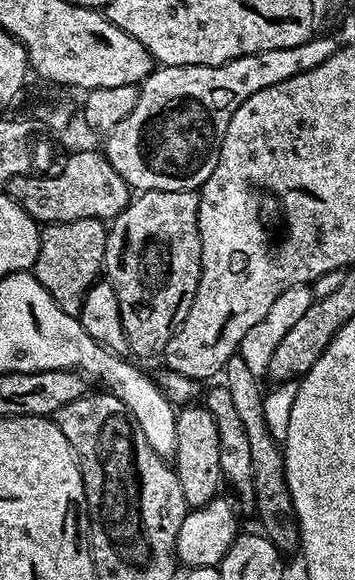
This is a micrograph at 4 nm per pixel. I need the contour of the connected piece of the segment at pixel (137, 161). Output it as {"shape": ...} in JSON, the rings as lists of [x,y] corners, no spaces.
{"shape":[[[314,37],[294,48],[270,48],[266,52],[254,52],[250,56],[235,58],[221,66],[160,66],[153,69],[139,87],[140,95],[138,104],[134,104],[134,112],[130,112],[130,116],[126,116],[122,124],[107,131],[105,138],[108,139],[105,140],[104,146],[102,145],[104,157],[110,160],[110,164],[114,164],[114,172],[118,172],[118,176],[122,176],[122,180],[126,180],[126,184],[133,191],[199,191],[204,182],[210,180],[214,164],[218,164],[230,116],[234,116],[237,108],[246,100],[250,100],[254,92],[262,92],[262,88],[282,84],[282,80],[290,80],[290,76],[310,72],[310,68],[318,68],[318,64],[330,60],[330,56],[334,56],[338,49],[338,42],[324,37]]]}

